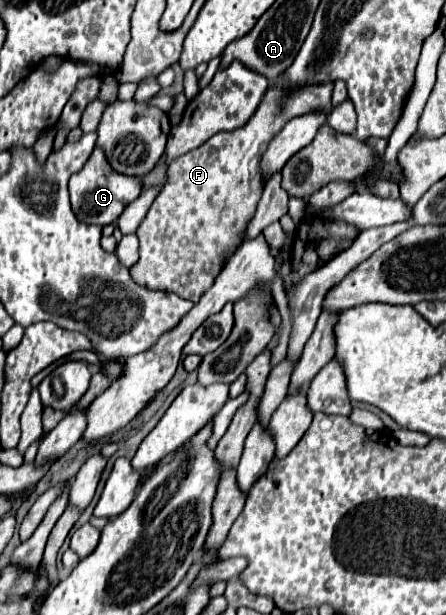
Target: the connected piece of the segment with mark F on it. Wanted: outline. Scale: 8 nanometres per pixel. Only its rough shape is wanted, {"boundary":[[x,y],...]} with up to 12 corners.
{"boundary":[[332,83],[272,85],[168,165],[136,231],[142,287],[198,303],[242,243],[260,153]]}

